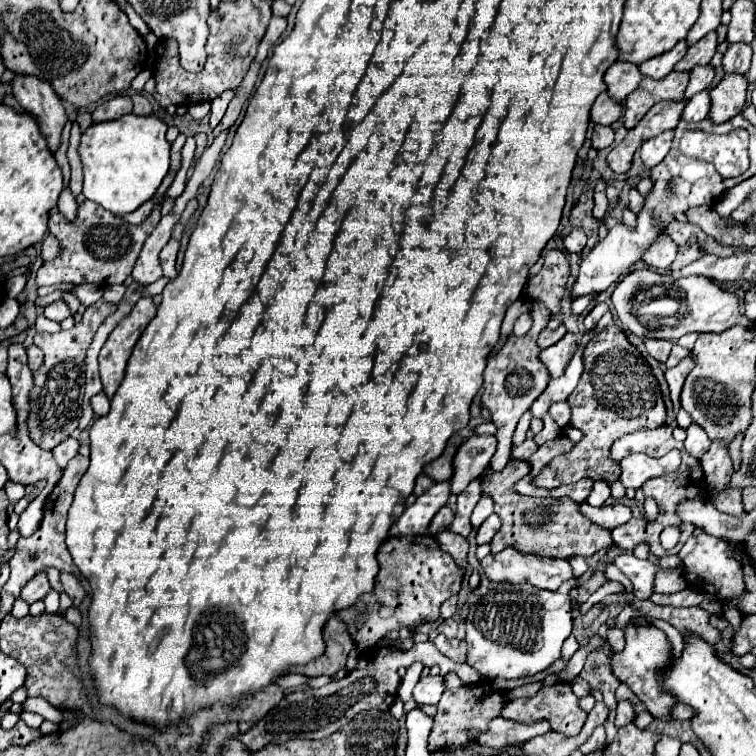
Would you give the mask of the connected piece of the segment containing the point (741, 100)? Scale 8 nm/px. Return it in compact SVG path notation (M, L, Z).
M725 76L715 88L711 88L711 110L709 120L713 124L721 124L737 116L745 106L747 80L745 76Z

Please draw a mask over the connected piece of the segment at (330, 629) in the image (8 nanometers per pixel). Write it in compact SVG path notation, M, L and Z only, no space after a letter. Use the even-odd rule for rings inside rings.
M333 616L323 626L323 640L325 640L323 656L307 662L303 666L291 666L289 672L303 674L307 678L315 678L315 676L323 676L323 674L333 676L337 670L343 670L347 654L351 652L351 648L355 648L355 644L353 644L351 636L347 636L347 630L343 628L343 624L339 624L339 620L335 620Z

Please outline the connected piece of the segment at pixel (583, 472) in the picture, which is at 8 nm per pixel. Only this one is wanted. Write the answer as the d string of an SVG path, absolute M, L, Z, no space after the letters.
M607 326L587 344L587 356L583 356L583 364L585 372L577 388L567 398L573 410L569 424L579 428L583 438L567 454L553 458L533 478L533 484L539 488L551 490L563 484L573 484L581 478L605 480L607 484L615 482L621 474L621 466L609 460L611 444L623 434L641 428L659 428L665 424L667 414L657 378L653 376L649 362L627 340L619 326Z

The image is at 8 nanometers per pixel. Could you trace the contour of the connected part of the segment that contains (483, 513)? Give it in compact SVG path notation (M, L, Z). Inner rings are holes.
M483 496L479 502L477 502L477 506L475 506L475 510L473 510L473 516L471 516L471 524L475 526L475 528L479 528L489 516L493 514L493 504L491 504L491 498L487 498L487 496Z

